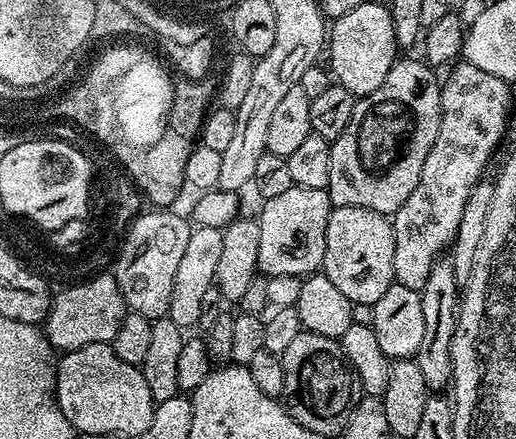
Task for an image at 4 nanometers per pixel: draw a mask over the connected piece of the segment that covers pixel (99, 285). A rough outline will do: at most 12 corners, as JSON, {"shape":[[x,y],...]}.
{"shape":[[113,274],[51,298],[44,334],[58,353],[113,344],[128,308]]}

